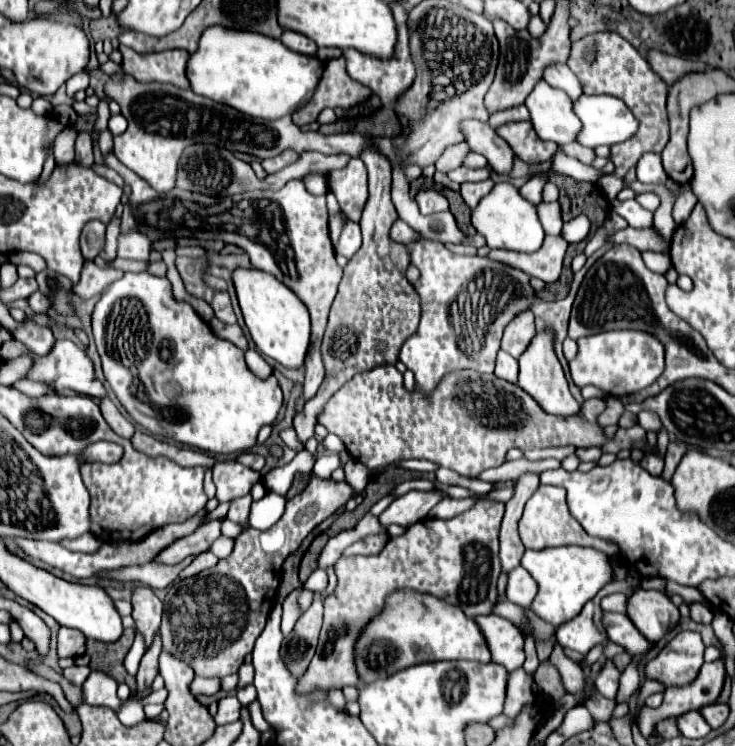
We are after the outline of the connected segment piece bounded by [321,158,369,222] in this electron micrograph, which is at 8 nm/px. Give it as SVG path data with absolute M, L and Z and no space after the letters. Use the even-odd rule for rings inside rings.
M351 158L349 164L343 168L343 170L333 170L333 172L327 172L327 174L321 174L325 176L331 192L335 194L337 202L339 202L339 208L341 212L351 220L351 222L359 222L361 218L361 212L363 212L363 206L367 202L367 168L363 166L363 162L359 158Z

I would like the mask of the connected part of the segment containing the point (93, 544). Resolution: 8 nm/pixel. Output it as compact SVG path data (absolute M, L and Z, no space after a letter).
M91 532L81 534L81 536L77 536L77 538L63 538L63 540L59 540L57 544L61 544L61 546L67 548L67 550L77 550L77 552L93 552L93 550L97 550L97 548L101 546L101 544L97 542L97 538L91 536Z

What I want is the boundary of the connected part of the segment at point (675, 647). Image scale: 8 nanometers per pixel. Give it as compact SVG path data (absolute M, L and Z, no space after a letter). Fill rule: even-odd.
M677 632L675 638L645 664L645 678L657 680L665 688L687 686L697 678L703 666L703 650L705 646L699 632Z

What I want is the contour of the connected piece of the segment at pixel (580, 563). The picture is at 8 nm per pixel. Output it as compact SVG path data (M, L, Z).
M559 546L545 550L525 550L521 566L535 578L539 592L531 604L531 612L543 618L545 622L559 626L579 614L579 610L605 586L613 580L613 568L609 556L583 546Z

